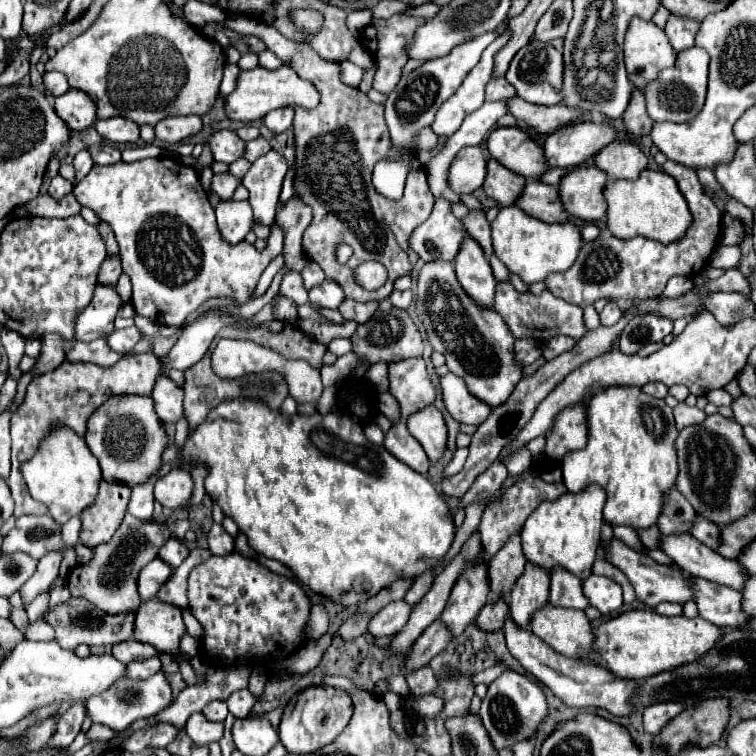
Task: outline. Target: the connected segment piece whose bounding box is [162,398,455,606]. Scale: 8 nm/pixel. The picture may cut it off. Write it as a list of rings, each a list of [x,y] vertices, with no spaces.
[[[237,398],[233,402],[223,402],[217,408],[213,408],[207,414],[207,420],[199,426],[199,430],[189,434],[187,444],[184,444],[182,449],[175,444],[168,446],[162,454],[162,460],[167,462],[179,457],[181,462],[190,462],[190,458],[199,458],[201,462],[205,462],[209,466],[209,476],[205,478],[207,494],[219,502],[225,516],[233,518],[233,522],[247,536],[249,546],[257,554],[263,554],[267,558],[273,558],[273,560],[285,564],[295,574],[295,578],[301,584],[305,584],[311,592],[327,596],[333,602],[339,602],[343,606],[355,606],[359,600],[375,596],[379,590],[389,588],[399,578],[413,580],[413,578],[425,574],[427,570],[443,568],[445,554],[449,552],[451,542],[455,538],[455,526],[453,526],[453,520],[449,514],[449,506],[443,500],[443,496],[433,488],[433,484],[419,472],[413,472],[407,464],[399,462],[395,456],[391,456],[383,446],[377,446],[377,444],[369,442],[367,438],[365,440],[363,438],[365,438],[363,428],[343,412],[329,412],[325,416],[321,416],[319,412],[315,412],[313,416],[303,416],[303,414],[281,416],[277,410],[269,410],[265,402]]]

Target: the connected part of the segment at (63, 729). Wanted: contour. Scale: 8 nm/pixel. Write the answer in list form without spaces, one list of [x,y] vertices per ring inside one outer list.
[[[73,704],[67,712],[63,712],[57,724],[57,736],[53,736],[53,744],[69,746],[79,734],[85,716],[87,716],[85,704]]]

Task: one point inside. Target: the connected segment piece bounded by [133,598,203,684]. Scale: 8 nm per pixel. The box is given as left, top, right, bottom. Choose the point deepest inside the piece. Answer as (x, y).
(160, 625)

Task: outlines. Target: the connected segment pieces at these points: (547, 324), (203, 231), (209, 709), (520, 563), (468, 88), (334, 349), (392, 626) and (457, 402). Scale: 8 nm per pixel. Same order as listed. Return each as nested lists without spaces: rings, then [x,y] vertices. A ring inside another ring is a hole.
[[[511,282],[497,284],[495,310],[497,310],[497,314],[501,314],[501,318],[505,320],[505,324],[509,326],[509,330],[513,332],[515,338],[549,340],[549,338],[553,338],[553,336],[567,334],[567,336],[573,336],[575,340],[579,340],[579,338],[585,334],[581,308],[577,308],[577,306],[573,306],[573,304],[567,304],[565,300],[553,296],[549,290],[545,290],[545,292],[539,294],[539,296],[535,296],[535,294],[531,294],[531,292],[527,292],[527,294],[517,292]]]
[[[167,156],[145,158],[131,164],[117,162],[113,166],[93,166],[91,172],[75,184],[73,194],[81,206],[91,208],[113,228],[123,272],[133,284],[133,308],[137,314],[147,316],[161,326],[183,326],[185,318],[211,298],[231,298],[237,304],[249,302],[261,272],[283,250],[284,231],[276,222],[270,227],[270,238],[263,252],[255,252],[255,246],[247,242],[235,246],[227,244],[217,229],[215,210],[207,200],[197,170]]]
[[[217,700],[217,702],[211,702],[211,704],[207,704],[205,708],[203,708],[203,714],[205,714],[205,718],[207,720],[213,720],[213,722],[223,722],[225,718],[227,718],[227,704],[225,702],[221,702],[221,700]]]
[[[519,534],[511,536],[505,548],[501,548],[495,556],[487,560],[487,580],[489,580],[489,590],[501,598],[505,596],[521,572],[525,570],[525,556],[521,552],[521,538]]]
[[[499,36],[493,44],[489,44],[485,48],[485,52],[481,54],[479,64],[465,76],[465,80],[461,82],[461,86],[457,88],[457,92],[445,100],[445,104],[441,104],[435,122],[433,122],[433,130],[437,136],[453,136],[459,126],[463,124],[465,116],[479,110],[485,102],[485,86],[491,78],[491,70],[493,70],[493,54],[505,46],[505,42],[509,40],[509,36]]]
[[[333,339],[327,347],[337,357],[343,356],[343,354],[347,354],[353,349],[350,339]]]
[[[403,600],[387,604],[387,608],[383,608],[381,612],[377,612],[377,616],[371,618],[371,622],[369,622],[369,634],[373,638],[397,634],[399,628],[403,628],[405,622],[407,622],[407,618],[409,618],[409,608],[411,606],[405,604]]]
[[[451,372],[441,376],[439,388],[443,392],[445,408],[457,422],[479,426],[491,414],[491,406],[475,398],[459,376],[453,376]]]

